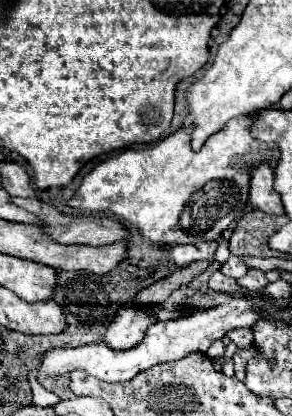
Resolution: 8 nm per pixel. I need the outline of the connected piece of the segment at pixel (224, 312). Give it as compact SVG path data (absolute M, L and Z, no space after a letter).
M226 302L226 306L214 306L210 310L202 310L198 314L190 314L178 320L156 322L146 330L144 340L136 348L130 348L126 352L110 350L106 344L88 344L88 346L78 346L78 348L48 350L42 356L38 356L38 364L34 372L48 374L48 376L64 376L74 370L84 370L86 374L106 380L106 382L126 382L134 378L138 372L154 364L172 362L190 352L206 352L208 346L214 340L222 338L228 330L252 326L256 320L258 320L258 314L254 314L254 310L246 310L246 302Z

